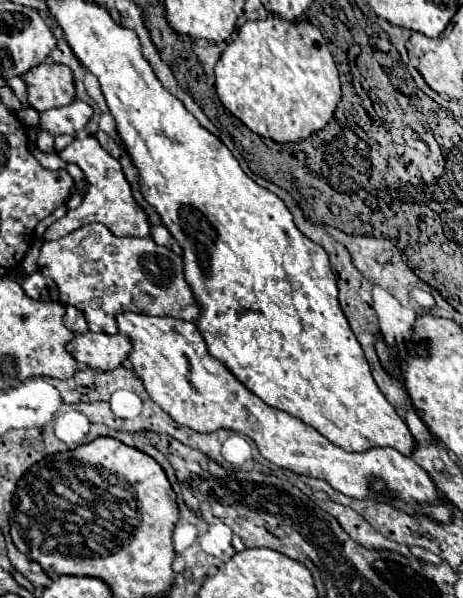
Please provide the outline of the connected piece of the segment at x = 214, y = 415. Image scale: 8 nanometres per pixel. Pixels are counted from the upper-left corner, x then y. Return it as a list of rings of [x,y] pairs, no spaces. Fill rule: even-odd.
[[[121,313],[117,315],[117,325],[123,335],[127,335],[133,343],[133,351],[129,353],[129,361],[135,367],[135,373],[143,381],[143,387],[147,389],[149,397],[165,411],[169,417],[197,433],[213,433],[217,429],[229,429],[241,435],[249,435],[255,445],[259,447],[259,453],[271,461],[277,467],[289,469],[297,475],[309,475],[317,479],[325,479],[333,489],[341,491],[343,495],[351,499],[369,499],[377,503],[389,503],[389,501],[407,501],[407,503],[429,503],[437,505],[441,501],[447,501],[443,495],[439,495],[435,481],[427,475],[425,469],[421,469],[411,457],[399,453],[391,447],[371,447],[365,453],[347,453],[341,447],[327,441],[319,431],[305,425],[301,419],[279,411],[267,403],[263,403],[255,393],[245,389],[229,369],[221,361],[209,355],[207,343],[197,329],[195,323],[187,323],[175,317],[153,317],[153,315],[139,315],[139,313]],[[373,479],[383,481],[385,491],[375,493],[373,491]]]

